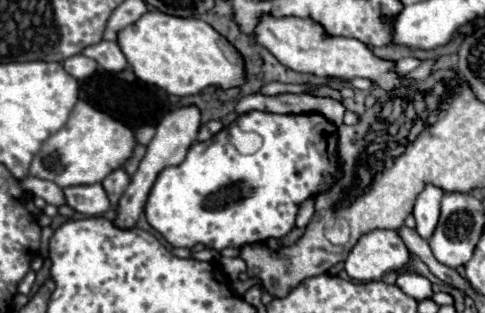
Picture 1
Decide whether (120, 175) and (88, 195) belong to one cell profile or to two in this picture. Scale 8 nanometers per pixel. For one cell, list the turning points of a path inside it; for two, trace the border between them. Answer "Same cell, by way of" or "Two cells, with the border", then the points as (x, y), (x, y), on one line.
Two cells, with the border (102, 183), (102, 186), (104, 187), (106, 194), (108, 195), (111, 204), (111, 209)

